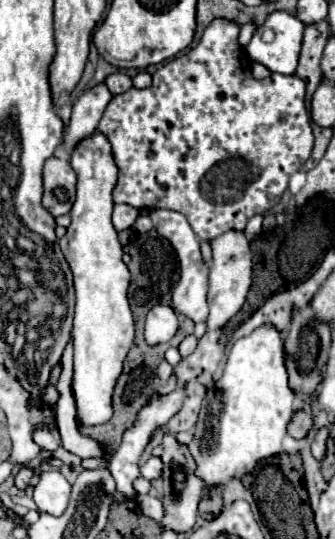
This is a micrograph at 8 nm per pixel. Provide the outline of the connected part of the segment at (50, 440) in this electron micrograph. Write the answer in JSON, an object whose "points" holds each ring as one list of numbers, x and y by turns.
{"points":[[36,430,36,432,34,432,34,440,36,440,44,450,48,450,48,452,52,452,52,450,56,450,56,448,60,446,60,434,58,434,58,430,54,430,54,432]]}

